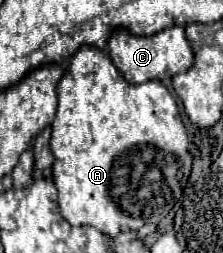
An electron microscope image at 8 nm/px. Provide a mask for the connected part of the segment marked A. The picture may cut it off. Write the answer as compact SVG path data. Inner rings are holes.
M83 45L69 61L61 81L57 83L57 95L59 95L59 105L57 105L57 115L55 121L51 125L51 153L55 157L53 161L53 183L59 191L59 209L63 219L67 219L71 225L93 225L97 227L101 233L105 233L107 237L117 237L123 231L135 231L139 227L143 227L145 223L159 223L171 209L173 205L181 199L183 189L187 185L187 177L191 171L191 155L187 151L189 147L189 139L187 139L187 129L181 121L179 109L175 99L171 97L169 89L161 83L161 81L145 81L139 85L131 85L123 79L123 75L117 71L117 67L113 65L113 61L109 59L107 53L103 53L97 47L91 45Z

